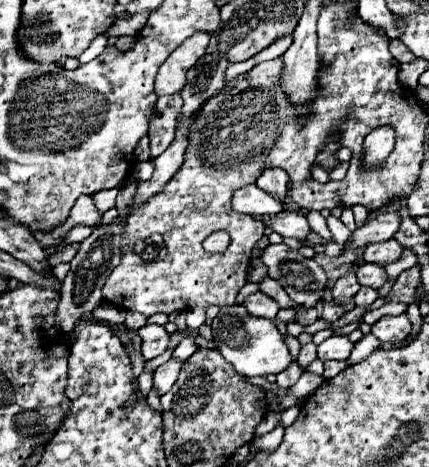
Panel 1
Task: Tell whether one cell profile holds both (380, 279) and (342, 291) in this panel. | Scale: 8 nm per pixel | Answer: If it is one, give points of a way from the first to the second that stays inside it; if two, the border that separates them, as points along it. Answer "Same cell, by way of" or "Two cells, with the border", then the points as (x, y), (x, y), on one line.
Two cells, with the border (361, 286), (357, 280), (356, 269), (357, 266), (359, 264), (362, 264), (363, 262)

